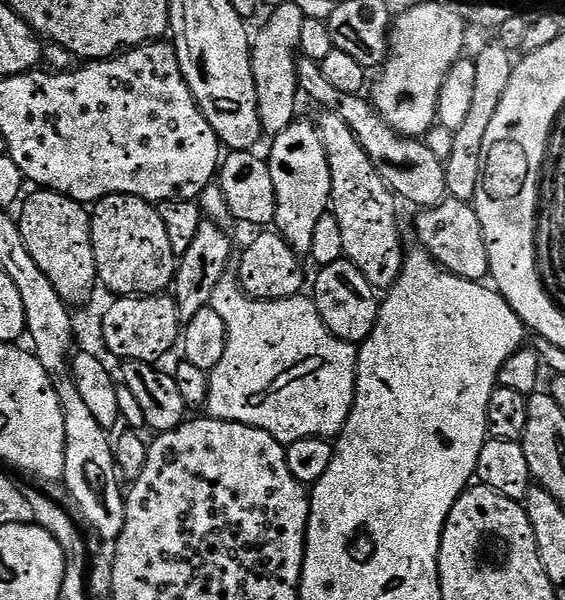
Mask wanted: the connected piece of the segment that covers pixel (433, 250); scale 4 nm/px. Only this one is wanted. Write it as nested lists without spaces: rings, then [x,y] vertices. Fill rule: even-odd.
[[[445,197],[436,207],[425,207],[419,212],[416,219],[416,231],[420,234],[423,250],[430,252],[432,259],[439,267],[444,267],[450,273],[454,273],[463,279],[469,279],[475,283],[489,278],[490,257],[486,253],[486,237],[482,233],[482,221],[478,219],[478,213],[472,203],[463,203],[451,197]]]

